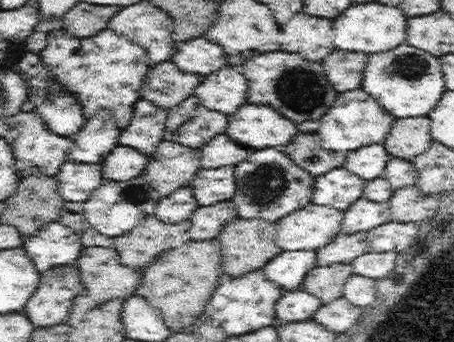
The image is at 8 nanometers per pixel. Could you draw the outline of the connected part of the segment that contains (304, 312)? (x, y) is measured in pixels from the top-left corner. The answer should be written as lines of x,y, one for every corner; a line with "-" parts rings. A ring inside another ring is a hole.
304,289
298,292
285,291
276,305
276,316
283,326
306,322
313,318
322,305
320,298

